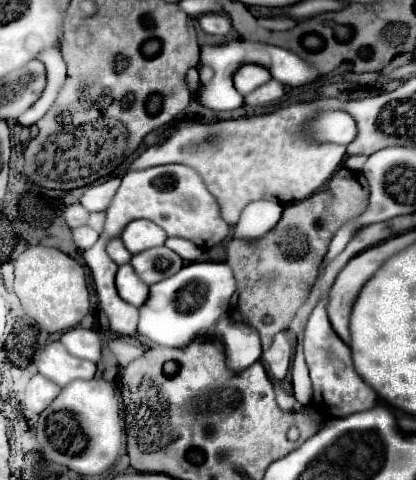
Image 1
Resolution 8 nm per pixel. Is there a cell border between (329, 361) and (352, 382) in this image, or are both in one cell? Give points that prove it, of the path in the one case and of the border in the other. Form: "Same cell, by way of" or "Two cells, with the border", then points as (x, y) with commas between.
Same cell, by way of (340, 370)

